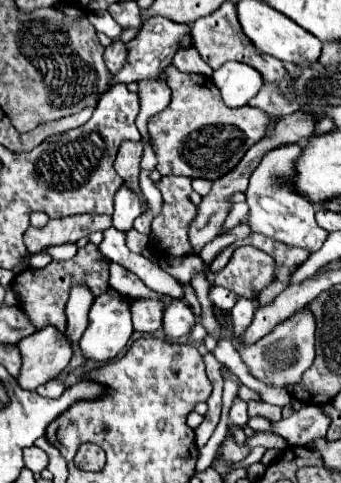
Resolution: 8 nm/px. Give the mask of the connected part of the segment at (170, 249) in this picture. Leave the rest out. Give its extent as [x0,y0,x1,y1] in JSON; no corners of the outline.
[151,175,197,257]

